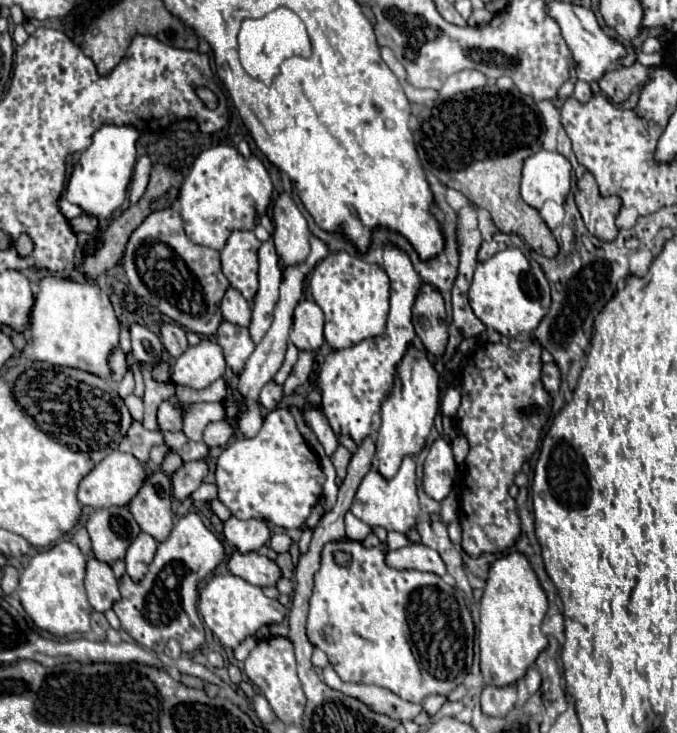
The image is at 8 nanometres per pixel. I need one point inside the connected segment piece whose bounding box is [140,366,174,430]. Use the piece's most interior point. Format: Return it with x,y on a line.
156,391

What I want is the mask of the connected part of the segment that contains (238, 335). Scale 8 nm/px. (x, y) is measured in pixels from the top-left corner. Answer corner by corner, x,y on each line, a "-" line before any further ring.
226,320
218,328
216,342
224,350
226,364
234,374
240,374
244,370
244,364
246,364
248,356
256,348
256,344
252,342
252,338
250,338
246,328
240,328
236,324
228,324

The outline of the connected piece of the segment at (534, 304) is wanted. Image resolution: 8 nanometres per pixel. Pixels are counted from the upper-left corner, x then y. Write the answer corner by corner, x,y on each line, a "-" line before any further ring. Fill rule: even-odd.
502,232
494,236
494,242
484,242
478,252
478,266
468,294
474,314
486,324
486,328
508,338
536,330
550,308
546,276
532,272
532,266
520,246
522,242
518,236

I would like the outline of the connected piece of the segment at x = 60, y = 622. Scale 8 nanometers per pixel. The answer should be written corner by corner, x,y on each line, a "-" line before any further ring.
62,540
48,550
32,556
26,570
20,574
18,598
24,612
30,616
36,628
50,632
52,636
68,636
76,632
90,632
90,604
84,590
86,558
78,546
70,540

